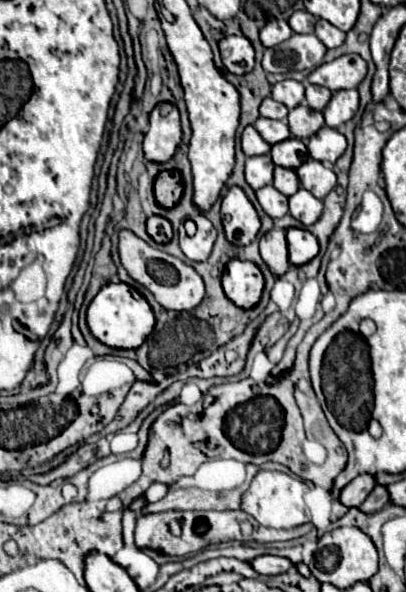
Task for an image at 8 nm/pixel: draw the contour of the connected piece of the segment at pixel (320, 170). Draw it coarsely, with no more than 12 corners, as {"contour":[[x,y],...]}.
{"contour":[[311,157],[297,169],[301,187],[323,199],[337,185],[333,169]]}

